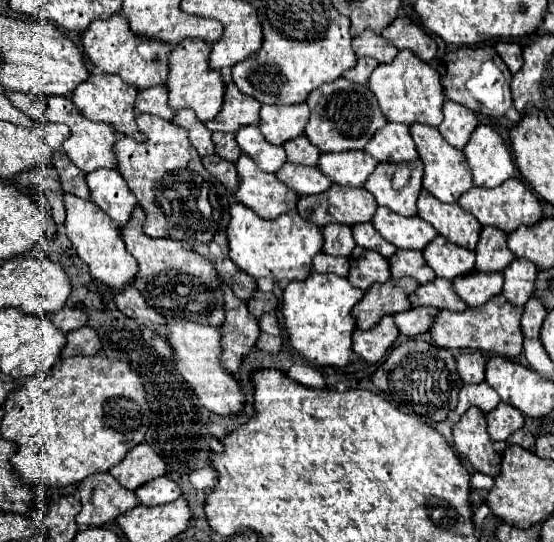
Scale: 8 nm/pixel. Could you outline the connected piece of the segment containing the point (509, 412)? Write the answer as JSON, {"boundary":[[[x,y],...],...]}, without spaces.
{"boundary":[[[500,403],[496,409],[486,413],[488,433],[494,441],[506,441],[514,431],[524,425],[524,415],[508,403]]]}

